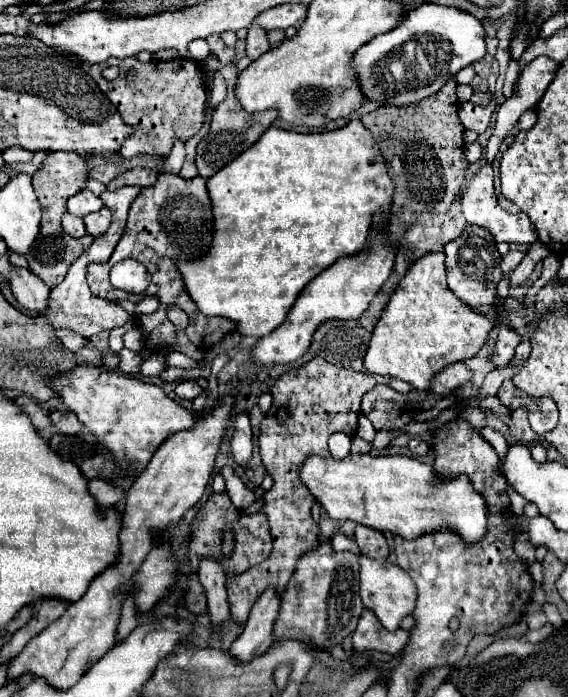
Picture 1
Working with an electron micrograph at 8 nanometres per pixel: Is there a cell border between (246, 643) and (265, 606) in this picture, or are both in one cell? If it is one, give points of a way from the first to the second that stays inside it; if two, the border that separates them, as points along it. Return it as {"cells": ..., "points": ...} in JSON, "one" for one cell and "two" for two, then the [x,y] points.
{"cells":"one","points":[[253,623]]}

